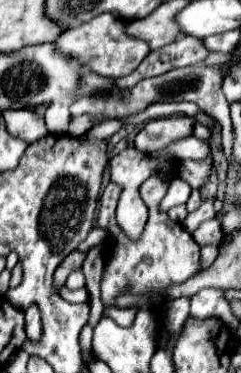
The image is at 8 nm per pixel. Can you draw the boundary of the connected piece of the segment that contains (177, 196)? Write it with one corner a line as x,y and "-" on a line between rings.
175,179
169,189
167,189
167,195
163,197
163,203
161,203
161,209
163,211
169,211
173,205
181,205
189,199
189,193
191,193
191,187
187,183
183,183
183,179

